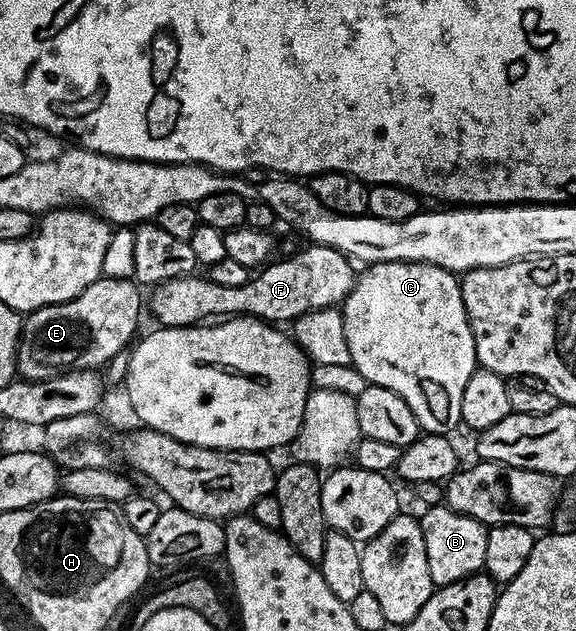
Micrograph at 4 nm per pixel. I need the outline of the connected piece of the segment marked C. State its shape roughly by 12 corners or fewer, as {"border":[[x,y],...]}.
{"border":[[374,263],[342,302],[351,368],[424,433],[477,369],[457,274]]}

